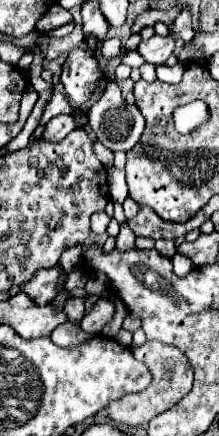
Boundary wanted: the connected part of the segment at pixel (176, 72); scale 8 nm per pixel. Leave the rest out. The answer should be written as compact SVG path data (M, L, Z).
M181 61L175 67L161 65L161 67L157 67L157 79L163 83L179 83L183 71L185 71L185 63L181 63Z

